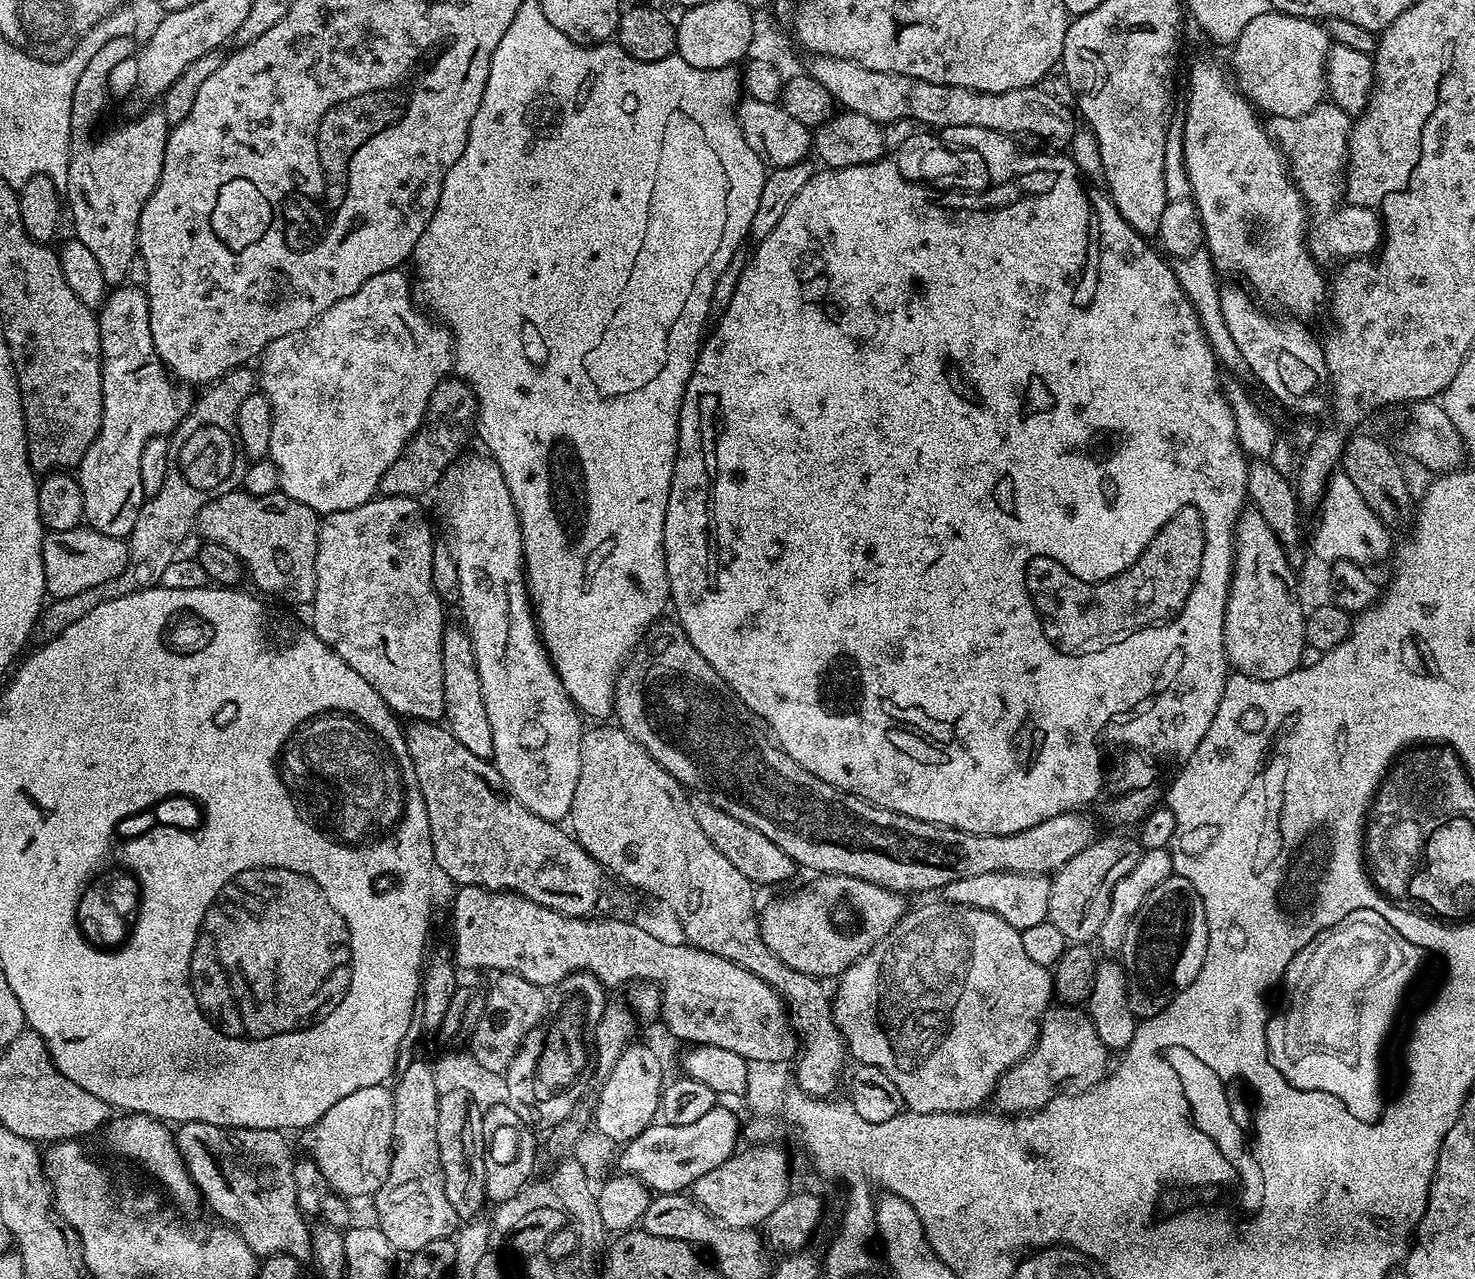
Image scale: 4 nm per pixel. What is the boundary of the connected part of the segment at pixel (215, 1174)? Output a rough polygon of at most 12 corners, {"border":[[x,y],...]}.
{"border":[[183,1121],[197,1193],[258,1258],[312,1259],[283,1131]]}

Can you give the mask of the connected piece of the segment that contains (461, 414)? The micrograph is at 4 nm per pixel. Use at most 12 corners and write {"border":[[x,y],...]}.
{"border":[[459,378],[430,394],[420,431],[382,474],[379,495],[433,491],[477,424]]}

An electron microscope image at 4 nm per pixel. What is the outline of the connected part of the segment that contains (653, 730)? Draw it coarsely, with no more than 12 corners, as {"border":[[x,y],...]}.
{"border":[[679,623],[615,723],[801,869],[901,894],[1055,874],[1080,810],[979,836],[798,766]]}

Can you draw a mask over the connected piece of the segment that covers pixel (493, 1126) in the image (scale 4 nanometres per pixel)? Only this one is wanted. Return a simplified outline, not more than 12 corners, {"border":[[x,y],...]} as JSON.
{"border":[[483,1109],[484,1194],[504,1204],[536,1168],[537,1133]]}

